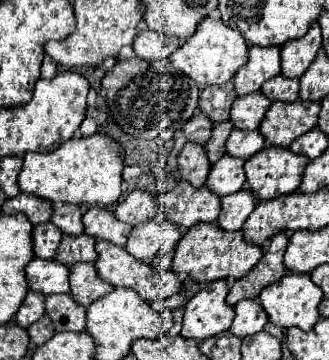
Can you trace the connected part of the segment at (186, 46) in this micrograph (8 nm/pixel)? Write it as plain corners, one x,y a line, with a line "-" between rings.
205,17
197,25
197,31
175,53
171,53
169,61
177,71
189,75
199,87
221,85
221,83
227,83
229,79
233,79
233,75
239,71
239,67
243,67
247,63
247,49
249,47
237,29
223,25
221,19

